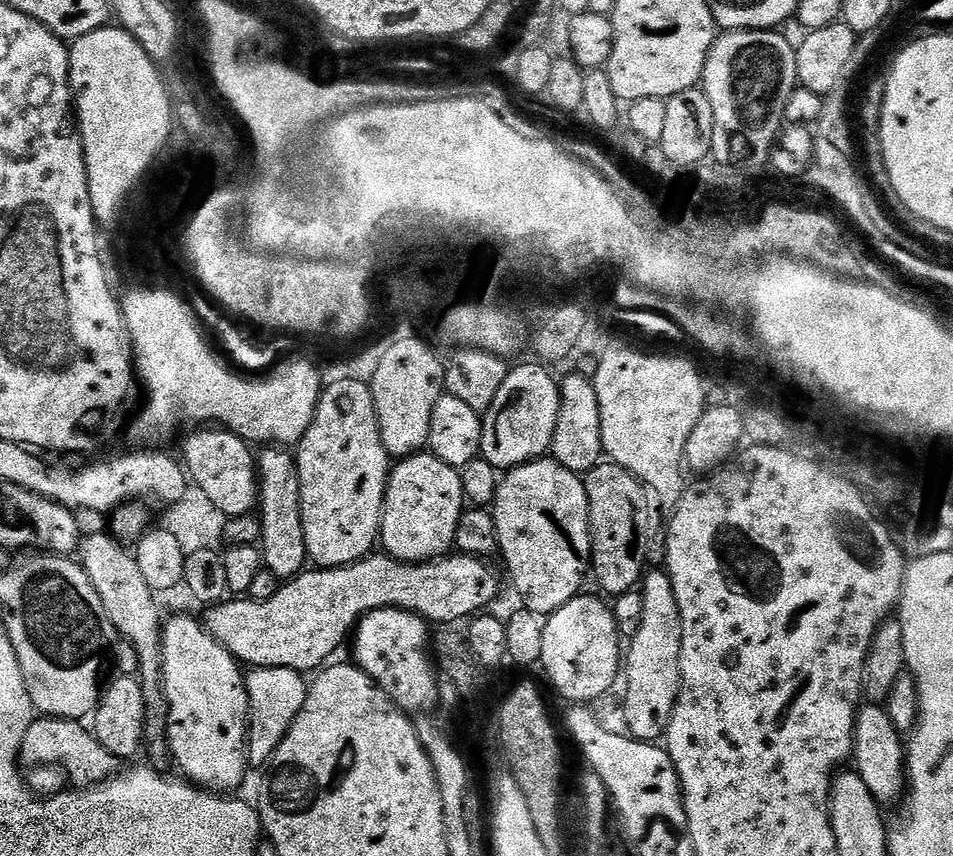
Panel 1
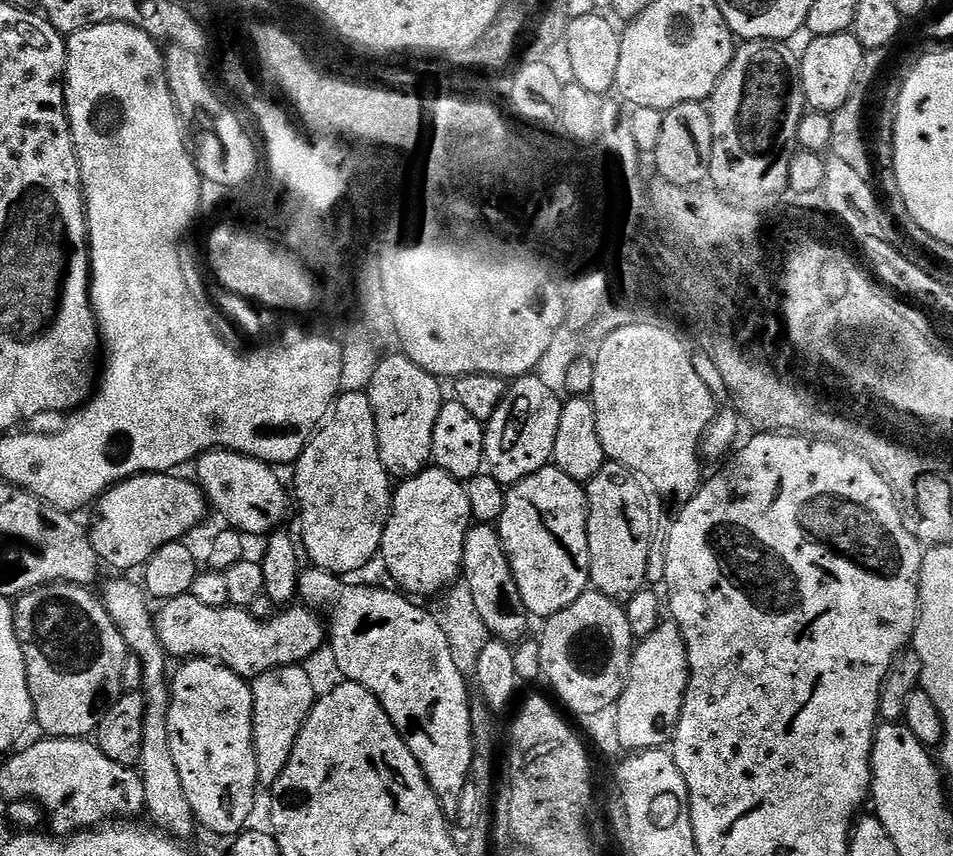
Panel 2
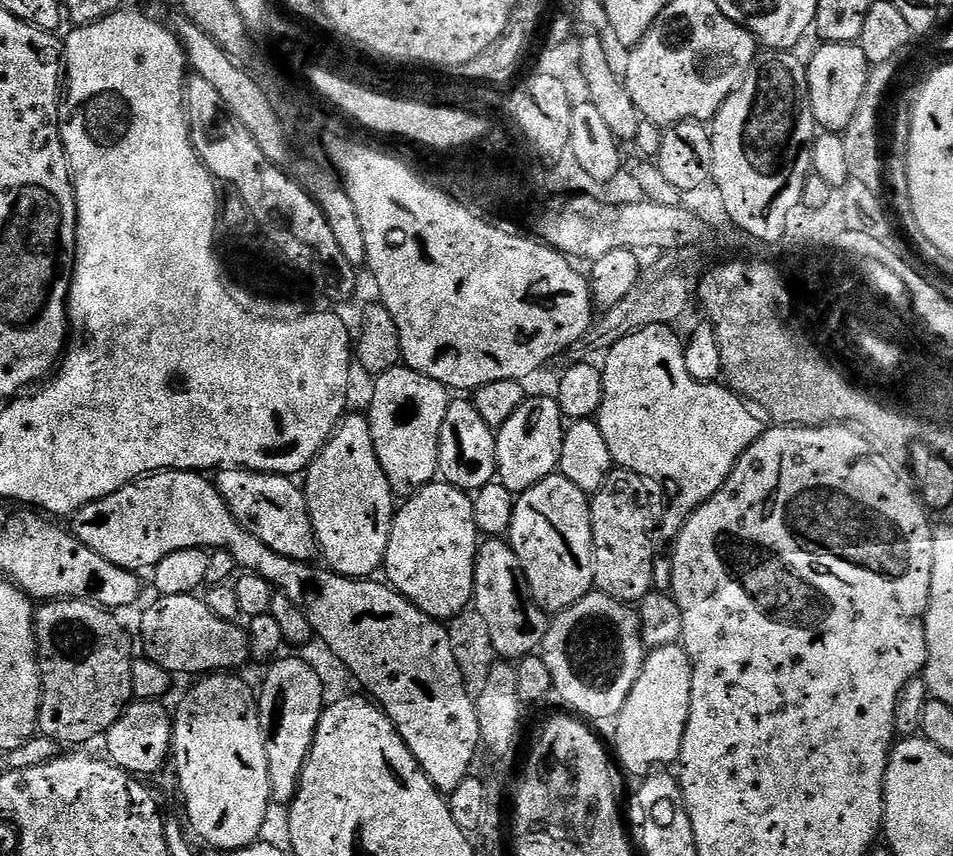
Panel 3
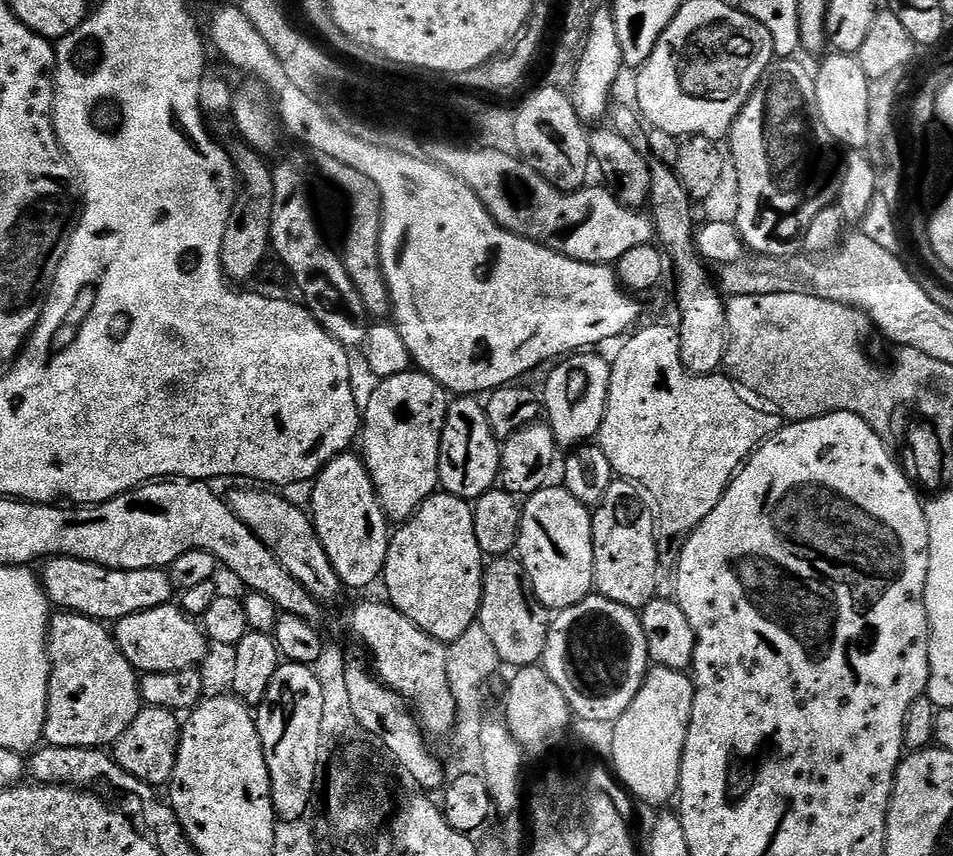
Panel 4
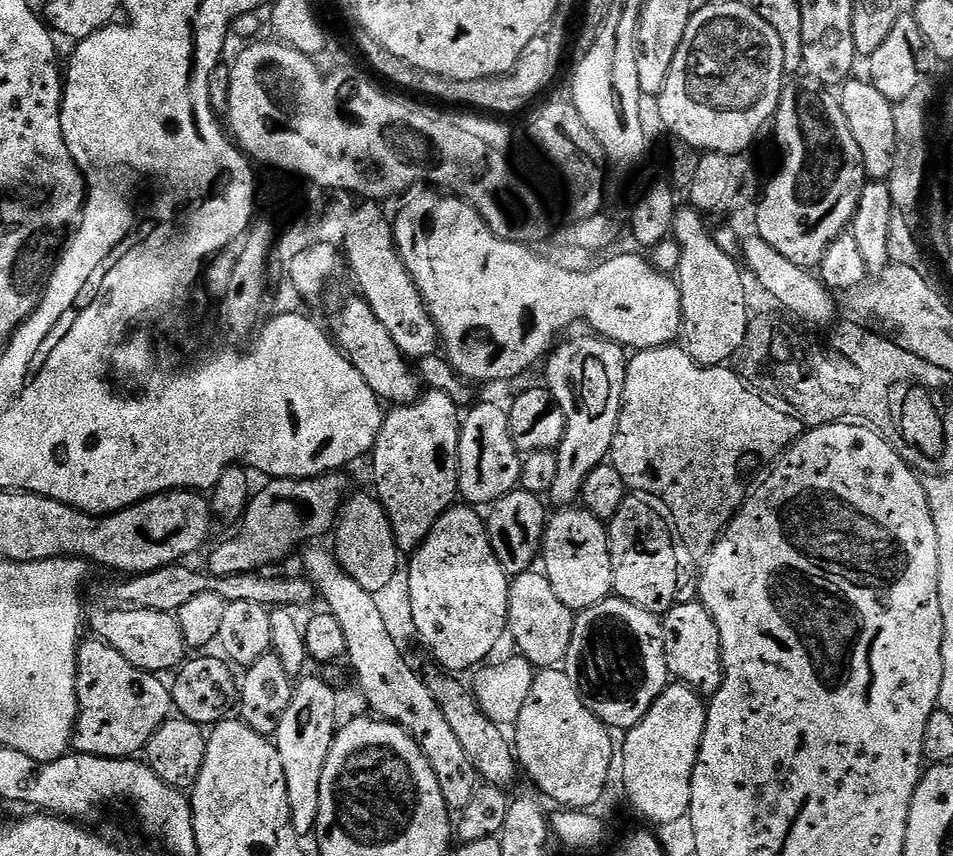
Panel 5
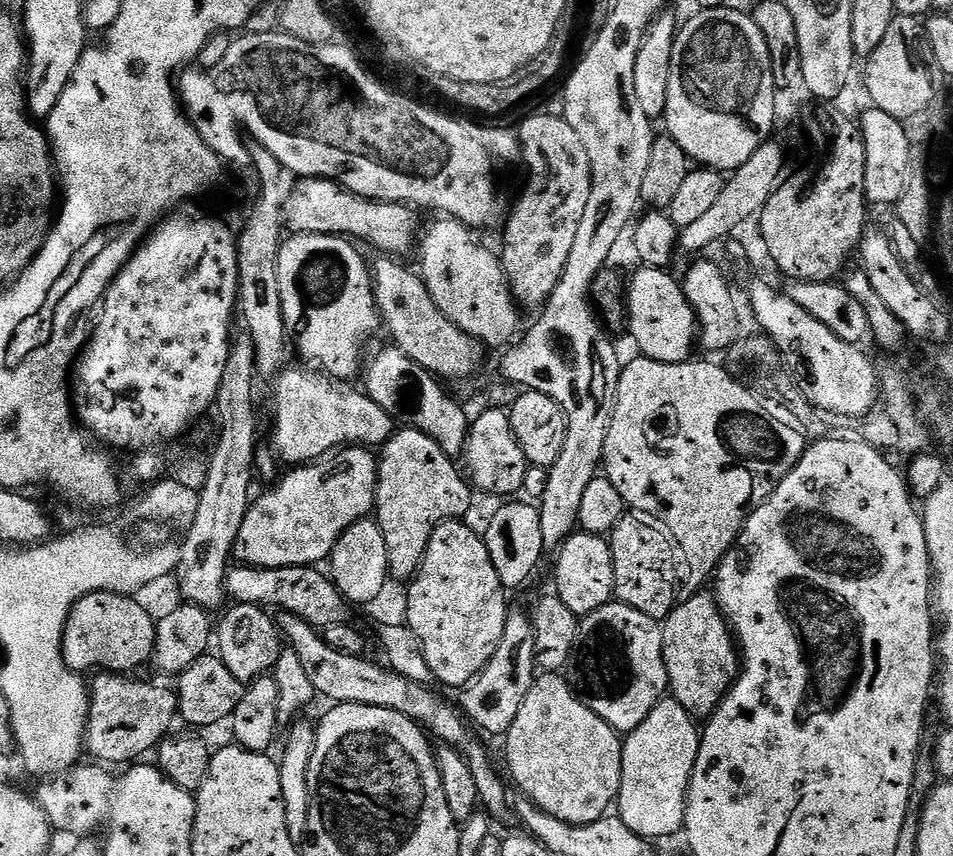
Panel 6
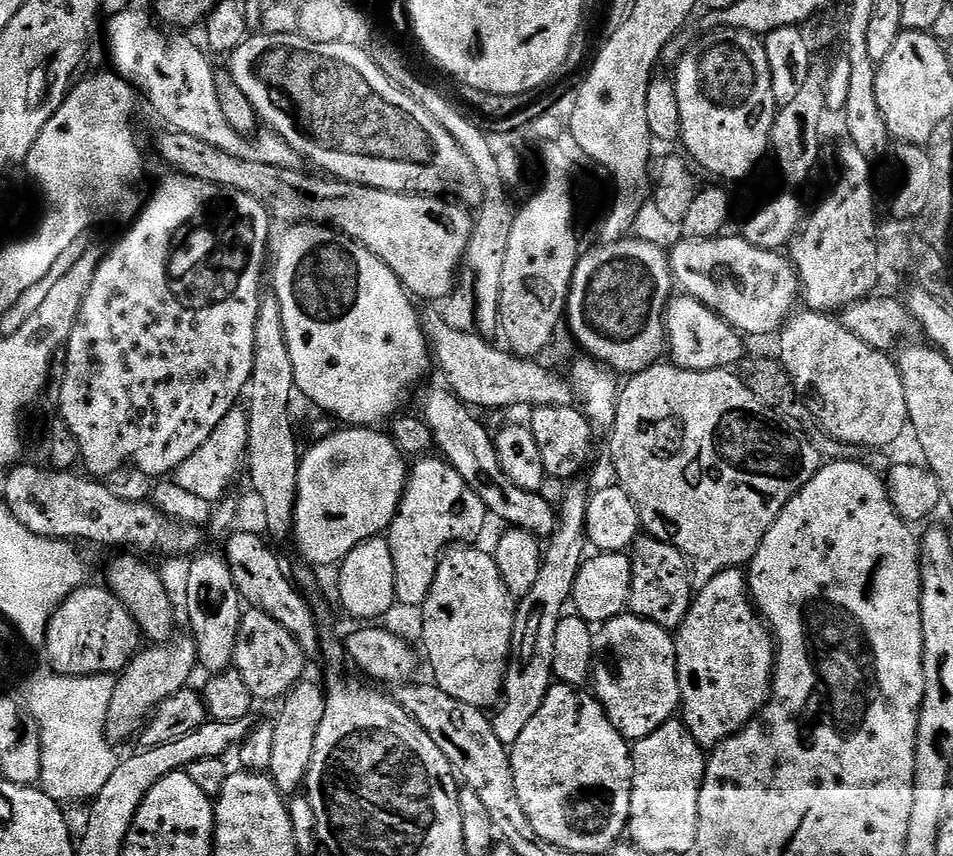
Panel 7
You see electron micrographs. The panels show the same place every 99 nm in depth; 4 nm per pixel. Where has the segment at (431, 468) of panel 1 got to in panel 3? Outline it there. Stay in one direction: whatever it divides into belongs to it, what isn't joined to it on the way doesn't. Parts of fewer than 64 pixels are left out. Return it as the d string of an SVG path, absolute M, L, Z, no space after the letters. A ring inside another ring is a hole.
M433 482L420 488L401 504L404 505L401 508L399 505L392 517L390 542L384 555L383 567L386 572L388 568L387 583L432 620L448 622L451 616L459 617L467 609L464 607L467 604L469 607L474 600L478 531L475 526L473 497L452 484Z

